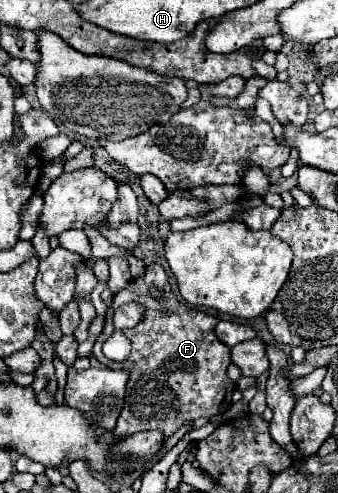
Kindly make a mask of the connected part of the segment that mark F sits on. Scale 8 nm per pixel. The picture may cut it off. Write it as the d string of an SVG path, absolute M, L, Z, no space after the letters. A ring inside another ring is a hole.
M160 263L148 265L144 277L132 279L128 283L128 287L114 297L114 301L112 301L108 313L106 313L104 331L96 339L92 355L102 365L106 365L110 369L124 369L124 371L130 373L128 385L126 385L124 407L122 407L122 413L118 417L116 429L112 431L116 437L126 437L126 435L132 435L132 433L152 431L152 429L162 431L164 437L170 437L170 435L174 435L188 421L194 421L198 417L220 415L220 413L224 413L228 409L228 405L232 403L232 393L236 389L236 383L230 381L228 375L226 375L226 369L230 365L230 347L226 347L216 337L216 333L214 333L216 323L218 323L218 317L208 315L208 313L204 313L200 309L192 309L184 301L178 299L178 295L172 291L170 279L168 279L168 275L166 275L166 271L162 269ZM150 285L158 285L160 289L164 289L164 301L154 301L150 297L150 293L148 293ZM124 303L138 303L138 305L142 305L144 307L144 315L142 315L142 321L136 327L122 331L132 341L132 353L130 353L130 357L126 361L122 361L122 363L114 363L114 361L108 361L102 355L102 343L106 341L106 331L114 331L114 327L112 327L112 315L114 315L114 311L120 305L124 305Z

